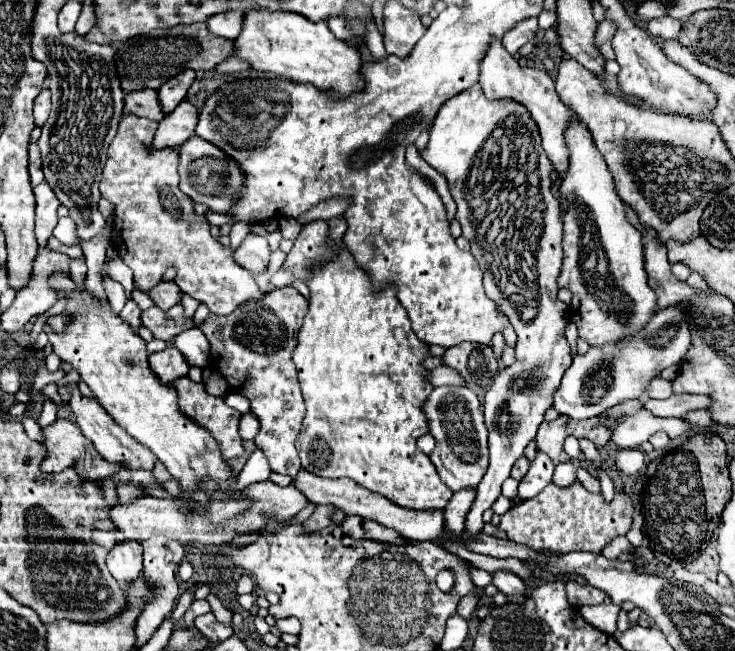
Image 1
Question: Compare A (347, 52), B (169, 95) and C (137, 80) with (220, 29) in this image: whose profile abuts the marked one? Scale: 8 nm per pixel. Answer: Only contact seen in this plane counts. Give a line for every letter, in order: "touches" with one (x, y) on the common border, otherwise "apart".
A: touches (241, 26)
B: apart
C: touches (217, 34)

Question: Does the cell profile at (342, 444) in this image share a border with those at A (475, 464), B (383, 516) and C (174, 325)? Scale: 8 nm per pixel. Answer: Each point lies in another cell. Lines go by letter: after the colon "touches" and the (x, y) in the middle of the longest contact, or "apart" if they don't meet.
A: touches (439, 475)
B: touches (370, 490)
C: touches (303, 417)

